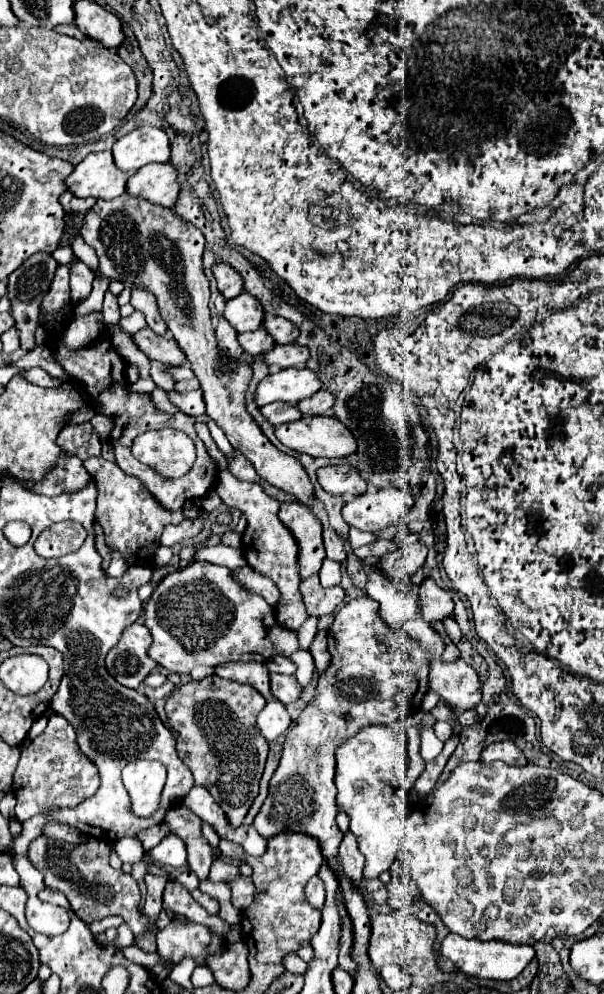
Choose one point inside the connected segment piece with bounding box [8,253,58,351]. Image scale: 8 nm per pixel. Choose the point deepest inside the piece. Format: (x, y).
(27, 286)

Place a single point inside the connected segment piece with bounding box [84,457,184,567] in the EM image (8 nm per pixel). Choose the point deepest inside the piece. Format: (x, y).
(133, 520)

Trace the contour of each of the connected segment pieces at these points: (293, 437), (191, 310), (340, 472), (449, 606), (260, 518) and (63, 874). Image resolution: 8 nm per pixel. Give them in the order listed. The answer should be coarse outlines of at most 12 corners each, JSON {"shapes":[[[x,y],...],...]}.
{"shapes":[[[314,415],[276,427],[276,437],[310,457],[348,457],[350,429]],[[128,193],[80,235],[108,279],[156,295],[206,415],[262,479],[314,487],[246,411],[250,365],[218,349],[204,235]],[[350,465],[318,471],[332,495],[362,495],[366,481]],[[430,577],[420,583],[420,615],[444,621],[454,601]],[[220,471],[216,493],[247,519],[242,551],[280,589],[278,623],[308,617],[298,541],[260,485]],[[42,835],[28,859],[82,921],[120,915],[140,935],[138,883],[110,847]]]}

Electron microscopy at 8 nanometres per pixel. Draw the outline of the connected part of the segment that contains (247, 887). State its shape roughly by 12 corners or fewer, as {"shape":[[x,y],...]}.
{"shape":[[240,875],[230,883],[232,905],[244,911],[254,899],[252,879]]}

